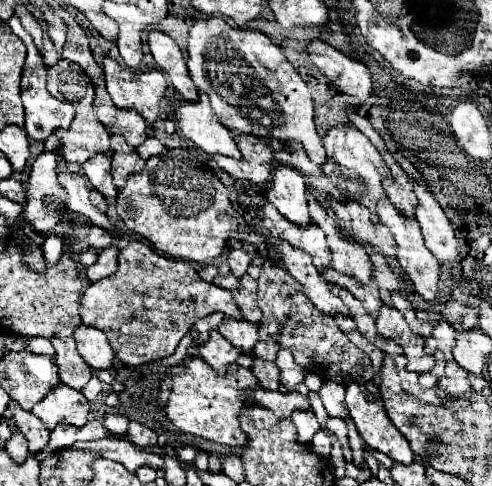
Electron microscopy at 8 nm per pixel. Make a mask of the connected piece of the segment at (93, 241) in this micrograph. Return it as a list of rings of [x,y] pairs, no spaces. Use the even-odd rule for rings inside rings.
[[[89,228],[89,244],[93,250],[103,250],[113,242],[113,238],[101,228]]]

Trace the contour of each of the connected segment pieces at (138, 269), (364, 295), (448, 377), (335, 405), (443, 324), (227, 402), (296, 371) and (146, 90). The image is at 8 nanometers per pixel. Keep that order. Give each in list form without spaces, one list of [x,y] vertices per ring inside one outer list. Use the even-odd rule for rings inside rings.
[[[131,240],[121,252],[119,252],[119,270],[113,276],[107,276],[99,282],[93,282],[83,298],[81,298],[81,320],[89,326],[99,328],[101,332],[105,332],[115,356],[131,366],[141,366],[147,362],[155,362],[155,360],[163,360],[167,356],[171,356],[179,344],[179,340],[191,330],[193,322],[197,322],[199,318],[213,314],[213,312],[223,312],[233,320],[243,320],[243,314],[237,306],[237,302],[233,300],[229,290],[223,290],[215,284],[207,284],[205,280],[199,278],[197,270],[183,262],[183,260],[173,260],[173,258],[163,258],[157,252],[153,252],[145,242],[137,242]],[[159,278],[165,278],[165,284],[159,284]],[[167,280],[173,282],[183,282],[183,284],[167,284]]]
[[[369,280],[369,282],[361,284],[361,286],[353,286],[351,292],[353,292],[353,296],[355,296],[357,300],[361,300],[363,308],[365,308],[373,318],[379,314],[379,308],[383,306],[383,302],[381,302],[381,298],[379,298],[379,290],[377,290],[377,284],[375,284],[373,280]]]
[[[449,360],[449,362],[447,362],[447,366],[445,366],[445,376],[437,382],[437,386],[439,386],[441,390],[445,390],[447,394],[451,394],[451,396],[461,396],[461,394],[465,394],[465,392],[471,390],[467,372],[465,372],[455,360]]]
[[[323,382],[321,390],[319,390],[319,396],[321,396],[321,402],[325,406],[325,410],[329,412],[329,416],[343,418],[343,412],[345,412],[345,386],[343,384],[337,384],[337,382]]]
[[[441,316],[439,318],[439,324],[433,328],[433,332],[431,332],[431,336],[427,336],[425,338],[425,346],[433,352],[433,350],[441,350],[443,352],[443,348],[453,348],[453,334],[455,334],[455,330],[451,328],[451,324]]]
[[[193,356],[185,366],[185,372],[171,378],[169,400],[161,406],[161,412],[185,434],[201,436],[223,446],[245,446],[247,436],[239,428],[239,412],[253,404],[241,398],[241,392],[253,392],[257,378],[247,368],[237,364],[227,366],[227,374],[217,374],[201,356]]]
[[[287,348],[277,350],[275,364],[277,364],[277,368],[279,368],[279,378],[281,378],[283,386],[285,386],[289,392],[293,392],[295,386],[297,386],[299,382],[303,382],[305,370],[293,360],[291,350],[287,350]]]
[[[103,56],[103,72],[113,104],[119,108],[133,108],[149,124],[155,124],[159,102],[167,90],[165,76],[159,70],[139,72],[119,68],[109,56]]]

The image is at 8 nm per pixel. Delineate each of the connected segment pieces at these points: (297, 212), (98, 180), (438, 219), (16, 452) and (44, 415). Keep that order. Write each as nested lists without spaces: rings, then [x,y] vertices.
[[[275,164],[271,188],[265,190],[265,196],[289,222],[297,226],[309,224],[311,216],[307,210],[305,180],[299,170],[285,164]]]
[[[95,154],[91,156],[81,168],[85,168],[85,176],[89,180],[89,184],[93,184],[95,190],[103,192],[105,186],[113,186],[111,184],[111,176],[109,176],[109,166],[111,166],[111,158],[105,154]]]
[[[413,182],[413,192],[417,196],[417,210],[415,218],[421,226],[423,238],[427,242],[427,248],[433,252],[433,256],[439,260],[439,264],[457,264],[459,262],[459,250],[457,250],[457,238],[453,224],[433,198],[429,190],[425,190],[421,184]]]
[[[15,432],[11,436],[11,440],[5,444],[5,450],[9,452],[9,456],[13,458],[15,464],[23,464],[29,456],[29,450],[27,450],[27,442],[25,442],[25,436],[21,432]]]
[[[65,384],[51,390],[37,406],[31,410],[47,430],[53,430],[57,424],[71,424],[83,426],[87,422],[89,404],[85,396]]]

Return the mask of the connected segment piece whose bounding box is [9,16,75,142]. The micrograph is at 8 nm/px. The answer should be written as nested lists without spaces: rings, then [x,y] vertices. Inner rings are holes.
[[[13,16],[9,20],[9,26],[13,30],[13,34],[17,34],[23,44],[27,46],[27,60],[25,60],[25,68],[23,68],[23,76],[21,76],[21,100],[23,100],[23,108],[25,108],[25,132],[29,134],[29,138],[33,140],[47,140],[53,130],[57,128],[65,128],[69,126],[69,122],[73,120],[73,106],[67,104],[67,102],[61,102],[57,98],[53,98],[47,88],[45,88],[45,78],[47,78],[47,68],[43,66],[43,60],[41,60],[41,54],[37,50],[37,46],[33,44],[31,36],[25,32],[25,28],[21,26],[19,18]]]

